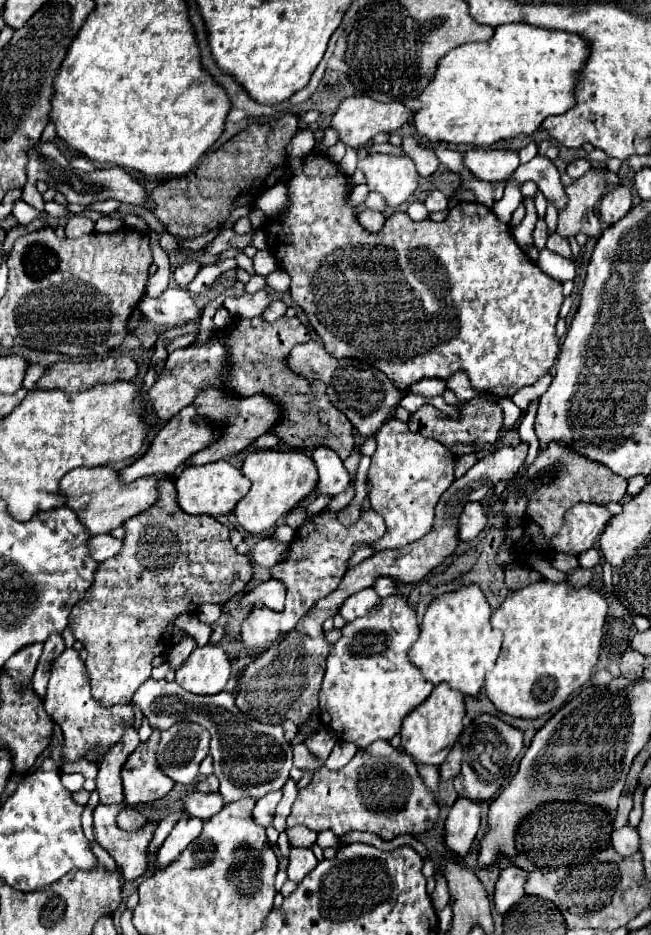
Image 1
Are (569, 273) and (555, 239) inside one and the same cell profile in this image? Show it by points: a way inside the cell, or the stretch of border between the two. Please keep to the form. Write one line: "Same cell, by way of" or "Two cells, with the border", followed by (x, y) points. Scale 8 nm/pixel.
Two cells, with the border (547, 247), (551, 252), (559, 254), (559, 256), (563, 256), (563, 258), (568, 258), (569, 260), (575, 261)

